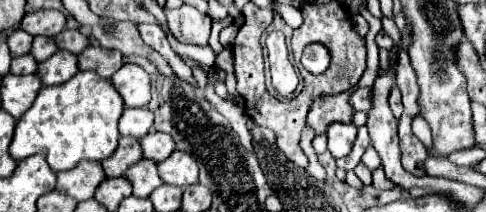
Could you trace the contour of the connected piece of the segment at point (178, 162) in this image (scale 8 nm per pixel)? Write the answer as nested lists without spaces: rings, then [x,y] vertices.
[[[174,151],[168,159],[158,163],[158,171],[164,183],[168,185],[192,185],[198,181],[198,165],[192,155],[184,151]]]

